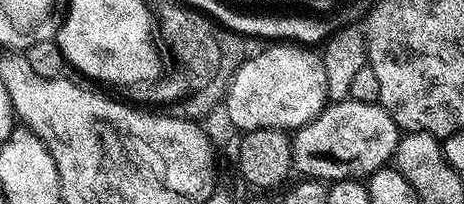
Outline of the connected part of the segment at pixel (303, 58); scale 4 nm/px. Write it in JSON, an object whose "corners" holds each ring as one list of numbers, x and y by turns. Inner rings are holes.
{"corners":[[285,41,267,47,266,51,246,58,225,94,223,112,230,125,238,127,241,133,253,130,292,132,304,123,310,123,329,99,327,73,323,73,323,61,316,50]]}

